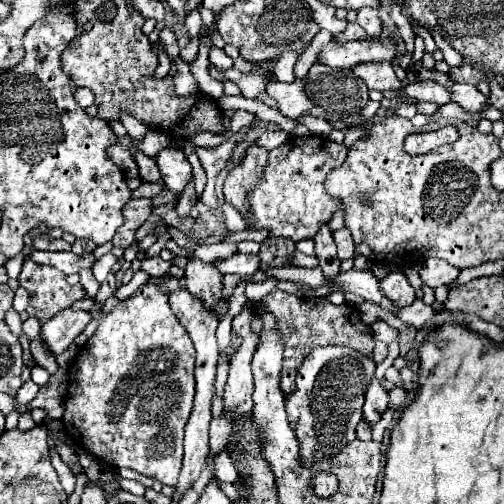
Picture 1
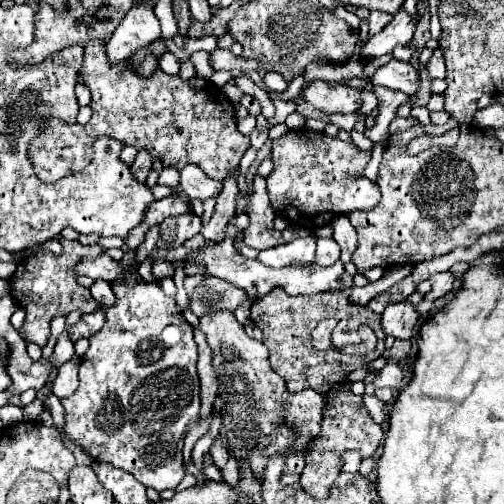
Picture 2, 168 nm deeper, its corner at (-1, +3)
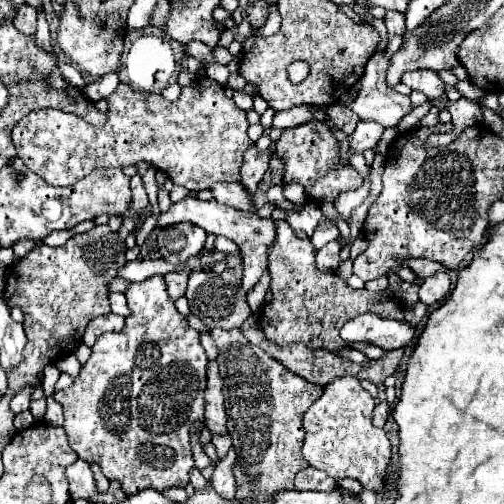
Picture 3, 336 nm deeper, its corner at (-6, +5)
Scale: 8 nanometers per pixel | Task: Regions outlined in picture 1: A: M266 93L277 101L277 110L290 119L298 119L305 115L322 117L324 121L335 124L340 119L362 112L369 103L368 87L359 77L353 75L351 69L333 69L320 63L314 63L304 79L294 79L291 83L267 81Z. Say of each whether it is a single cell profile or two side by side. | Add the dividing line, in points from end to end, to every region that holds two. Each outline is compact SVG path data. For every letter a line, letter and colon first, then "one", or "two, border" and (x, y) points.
A: one

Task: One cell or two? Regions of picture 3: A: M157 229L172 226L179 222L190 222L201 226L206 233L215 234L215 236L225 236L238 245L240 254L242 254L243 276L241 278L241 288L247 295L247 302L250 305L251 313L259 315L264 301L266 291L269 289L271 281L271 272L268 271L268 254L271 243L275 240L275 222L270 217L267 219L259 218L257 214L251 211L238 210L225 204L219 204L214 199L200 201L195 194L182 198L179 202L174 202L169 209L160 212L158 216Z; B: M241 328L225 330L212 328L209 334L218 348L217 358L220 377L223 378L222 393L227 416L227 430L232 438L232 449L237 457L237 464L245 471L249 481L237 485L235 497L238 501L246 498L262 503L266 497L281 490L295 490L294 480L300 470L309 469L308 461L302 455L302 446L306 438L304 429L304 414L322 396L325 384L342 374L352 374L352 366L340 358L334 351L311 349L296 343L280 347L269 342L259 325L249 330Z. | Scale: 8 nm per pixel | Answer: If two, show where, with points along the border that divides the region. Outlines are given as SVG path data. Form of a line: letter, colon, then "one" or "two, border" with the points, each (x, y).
A: two, border (267, 271), (257, 280), (248, 295)
B: two, border (244, 331), (247, 339), (291, 371), (322, 386)

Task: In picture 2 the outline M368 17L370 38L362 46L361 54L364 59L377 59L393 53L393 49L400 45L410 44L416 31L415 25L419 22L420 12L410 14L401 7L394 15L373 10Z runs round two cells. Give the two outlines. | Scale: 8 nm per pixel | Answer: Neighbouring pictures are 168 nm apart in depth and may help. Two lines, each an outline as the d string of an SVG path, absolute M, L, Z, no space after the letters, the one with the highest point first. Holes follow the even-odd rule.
M400 8L389 25L385 25L376 36L370 36L369 41L362 46L364 59L377 59L377 57L393 53L396 47L409 45L416 31L415 25L419 22L420 12L410 14Z
M381 10L371 11L368 17L368 34L370 36L376 36L376 33L381 32L382 28L385 28L385 25L389 25L389 21L393 19L393 15Z

